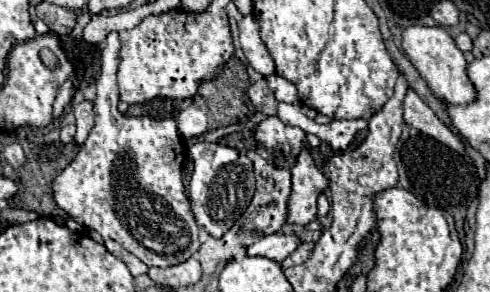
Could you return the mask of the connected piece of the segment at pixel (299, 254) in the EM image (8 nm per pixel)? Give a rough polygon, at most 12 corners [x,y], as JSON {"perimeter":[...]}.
{"perimeter":[[306,240],[294,254],[282,262],[282,268],[306,262],[314,242]]}

